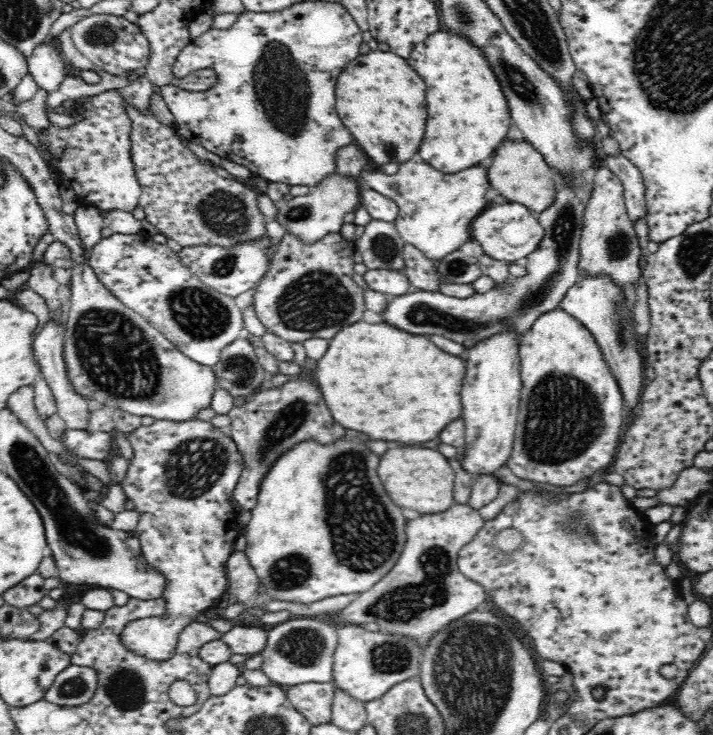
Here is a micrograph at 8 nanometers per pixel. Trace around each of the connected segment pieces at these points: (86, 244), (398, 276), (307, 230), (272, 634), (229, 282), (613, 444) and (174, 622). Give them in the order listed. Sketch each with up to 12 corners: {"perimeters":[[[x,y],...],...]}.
{"perimeters":[[[80,205],[73,214],[84,258],[102,240],[99,208]],[[368,269],[370,289],[389,298],[412,290],[404,270]],[[332,173],[283,202],[275,220],[304,243],[338,233],[359,205],[356,179]],[[288,619],[267,633],[273,684],[332,681],[337,627]],[[266,234],[231,247],[182,247],[198,280],[227,299],[255,289],[271,258]],[[556,308],[519,344],[522,480],[607,468],[626,411],[594,335]],[[227,430],[130,432],[133,534],[162,616],[122,630],[168,660],[228,589],[243,457]]]}

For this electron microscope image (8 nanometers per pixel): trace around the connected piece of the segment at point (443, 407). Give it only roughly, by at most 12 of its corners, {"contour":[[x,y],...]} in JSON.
{"contour":[[384,321],[340,328],[311,373],[334,420],[430,442],[466,361]]}

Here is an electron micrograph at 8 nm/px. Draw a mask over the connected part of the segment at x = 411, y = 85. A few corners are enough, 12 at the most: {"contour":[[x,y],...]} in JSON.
{"contour":[[372,50],[336,82],[336,110],[376,165],[410,161],[426,88]]}

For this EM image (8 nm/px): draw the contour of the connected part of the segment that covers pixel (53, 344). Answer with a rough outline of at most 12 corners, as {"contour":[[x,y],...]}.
{"contour":[[49,319],[32,342],[40,374],[68,429],[87,430],[88,404],[63,358],[65,324]]}

